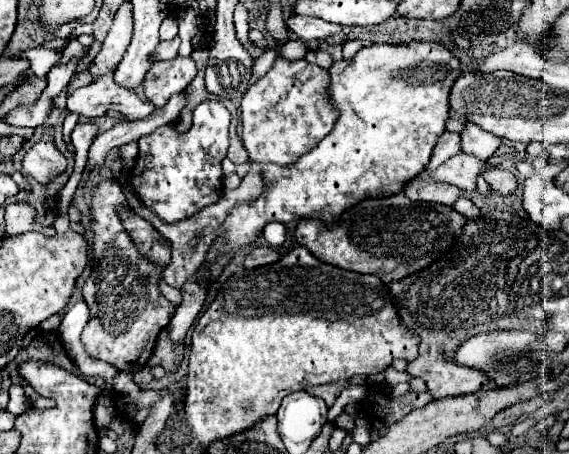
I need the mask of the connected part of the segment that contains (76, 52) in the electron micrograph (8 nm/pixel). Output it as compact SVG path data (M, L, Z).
M73 39L68 44L68 47L63 53L63 56L61 59L55 64L55 66L61 64L61 63L67 63L71 59L75 58L81 58L88 53L89 49L87 47L84 47L82 44L78 42L78 40Z

